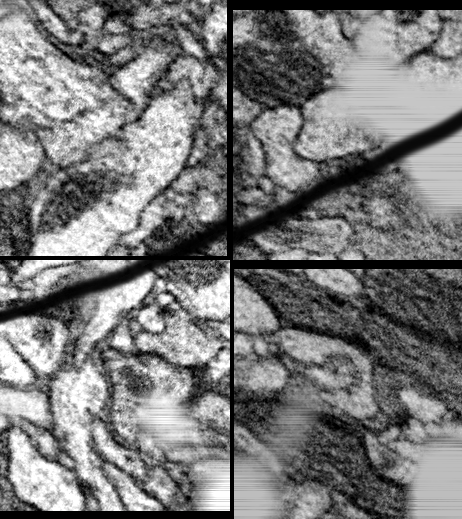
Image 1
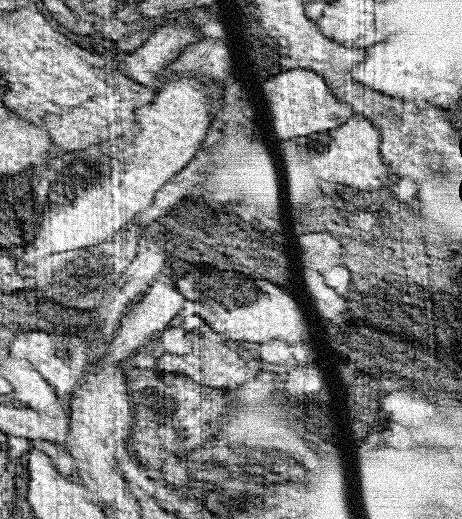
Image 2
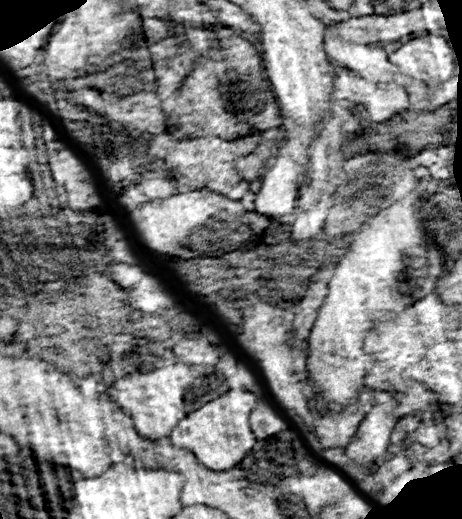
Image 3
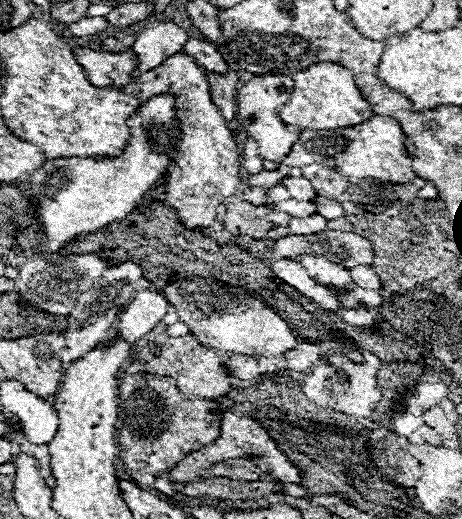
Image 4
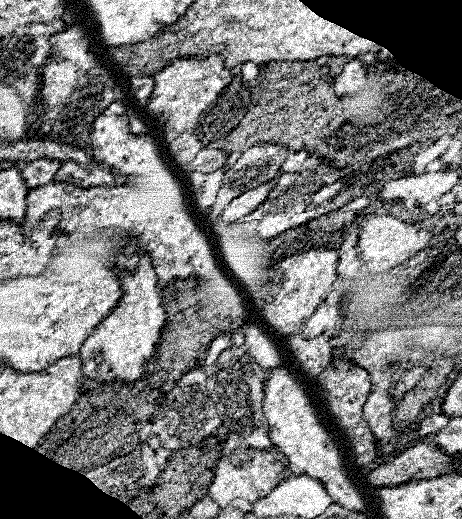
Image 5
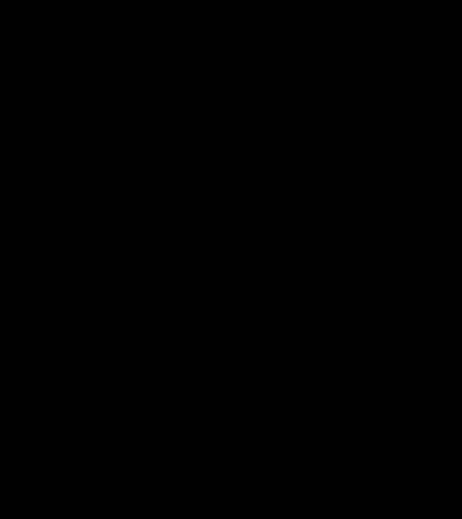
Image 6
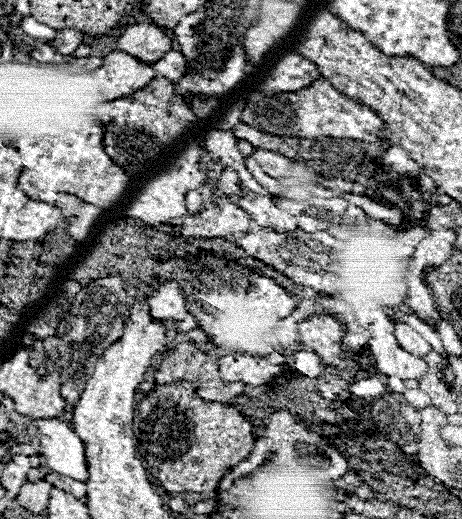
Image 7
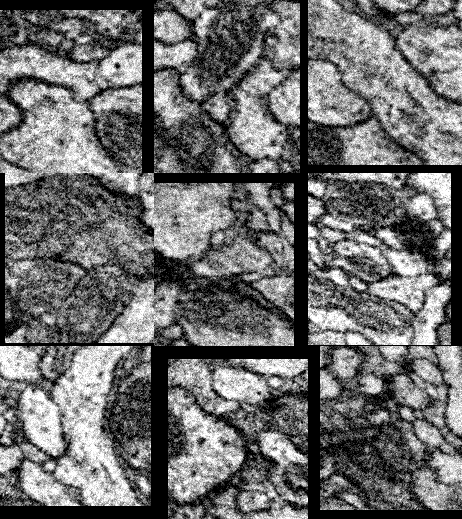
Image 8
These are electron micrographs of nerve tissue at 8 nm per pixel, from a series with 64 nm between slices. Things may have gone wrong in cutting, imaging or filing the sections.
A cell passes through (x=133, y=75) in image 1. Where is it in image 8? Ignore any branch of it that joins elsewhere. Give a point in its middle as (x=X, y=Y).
(x=166, y=25)

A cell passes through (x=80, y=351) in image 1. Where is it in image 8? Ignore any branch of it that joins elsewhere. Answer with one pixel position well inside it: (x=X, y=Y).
(x=161, y=315)

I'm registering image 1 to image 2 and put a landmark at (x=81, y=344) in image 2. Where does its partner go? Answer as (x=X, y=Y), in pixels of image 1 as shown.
(x=59, y=325)

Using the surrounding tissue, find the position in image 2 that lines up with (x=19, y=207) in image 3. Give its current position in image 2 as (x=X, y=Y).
(x=407, y=387)

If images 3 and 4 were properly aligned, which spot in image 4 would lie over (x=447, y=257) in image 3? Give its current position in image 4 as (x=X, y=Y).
(x=21, y=185)

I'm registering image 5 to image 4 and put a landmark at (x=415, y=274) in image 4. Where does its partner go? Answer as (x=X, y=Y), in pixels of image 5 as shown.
(x=311, y=122)

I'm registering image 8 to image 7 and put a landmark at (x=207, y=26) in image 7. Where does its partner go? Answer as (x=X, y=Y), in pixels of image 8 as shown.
(x=226, y=20)

